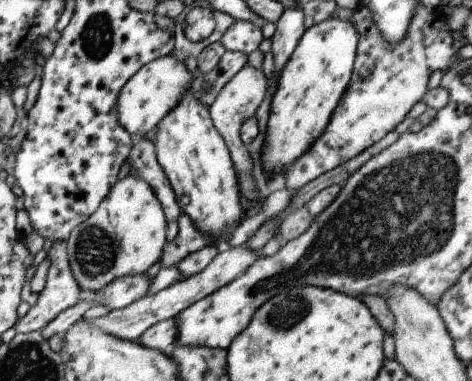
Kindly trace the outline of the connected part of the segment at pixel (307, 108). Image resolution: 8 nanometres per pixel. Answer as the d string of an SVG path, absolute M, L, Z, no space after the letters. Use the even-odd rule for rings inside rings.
M344 18L327 19L306 28L301 34L295 49L279 72L276 90L270 101L264 140L258 153L260 167L266 181L277 175L283 175L284 171L323 133L339 98L349 83L357 36L356 29L350 24L349 18L347 20Z

